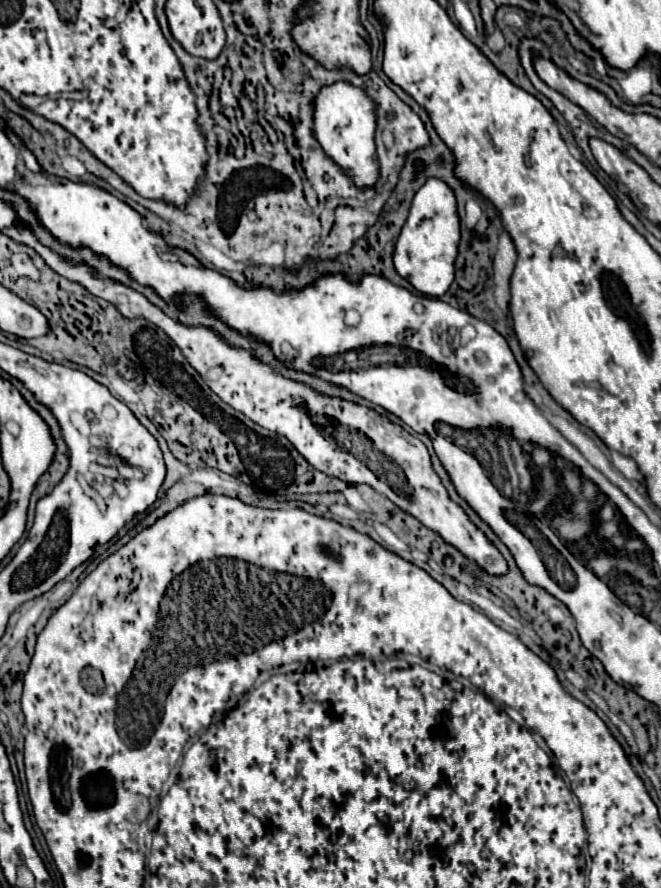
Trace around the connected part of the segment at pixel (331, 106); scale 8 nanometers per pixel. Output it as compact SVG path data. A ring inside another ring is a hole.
M335 81L321 87L313 99L313 131L325 155L351 177L357 189L369 189L377 185L381 177L375 143L377 103L363 87L347 81Z

